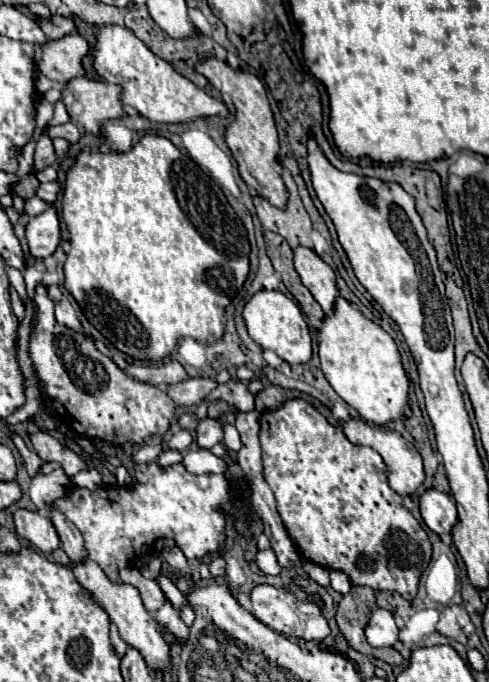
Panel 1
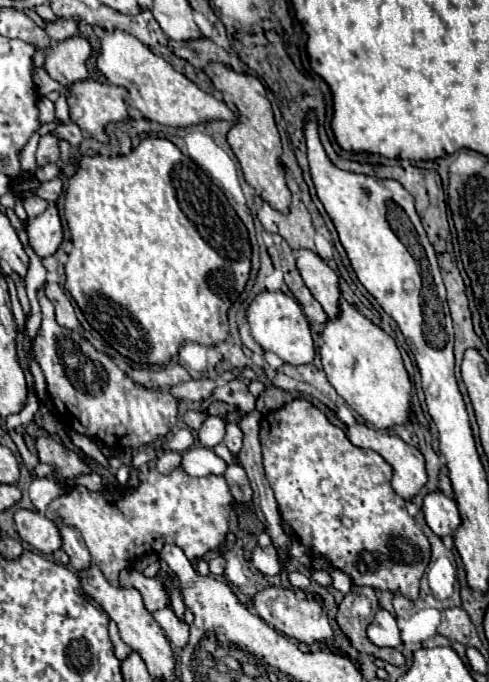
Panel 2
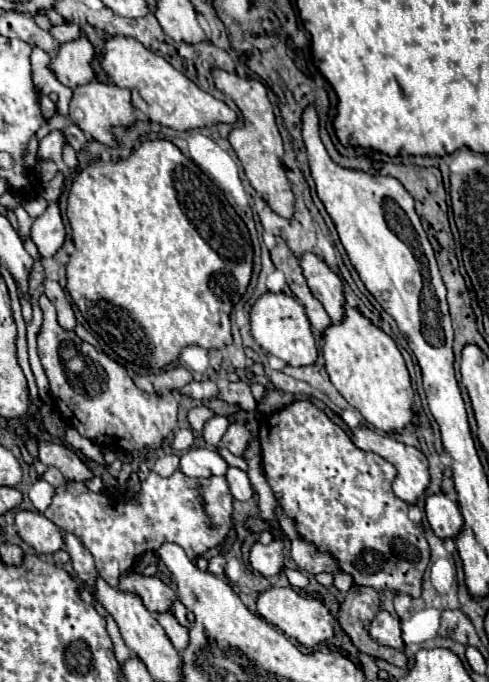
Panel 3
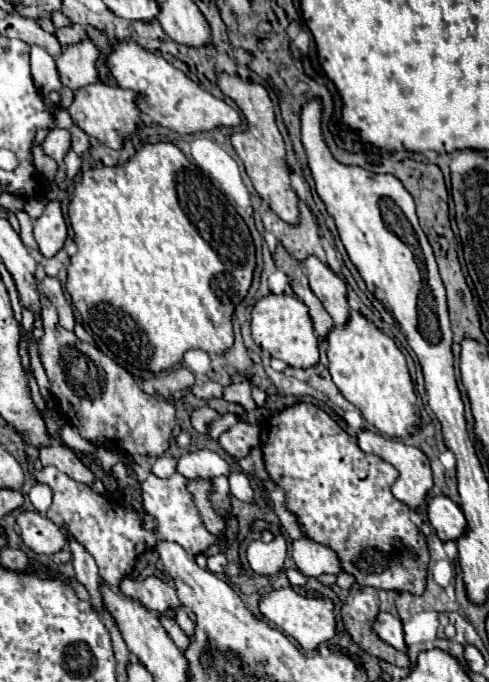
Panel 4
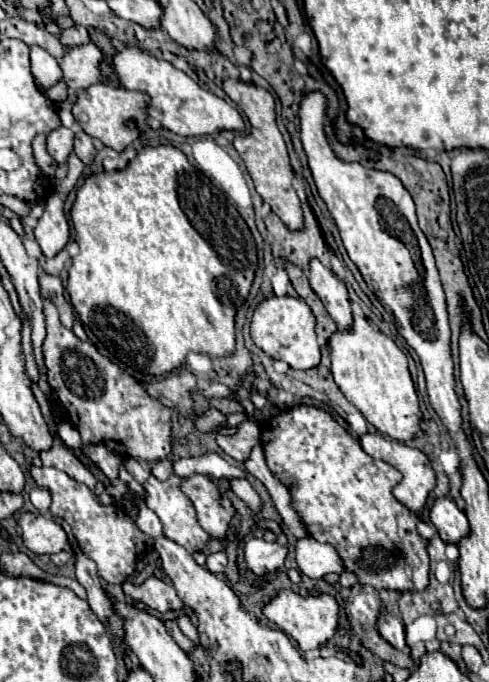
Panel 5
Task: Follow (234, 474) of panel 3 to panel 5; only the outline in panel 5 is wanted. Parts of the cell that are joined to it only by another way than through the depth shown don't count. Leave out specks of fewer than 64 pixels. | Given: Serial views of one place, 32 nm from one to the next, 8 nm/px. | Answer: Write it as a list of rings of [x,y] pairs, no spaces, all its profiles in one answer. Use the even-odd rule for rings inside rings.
[[[230,478],[230,488],[232,488],[232,492],[234,492],[240,500],[244,500],[254,512],[260,510],[260,506],[262,506],[260,496],[254,492],[254,488],[250,486],[250,482],[248,482],[246,478]]]

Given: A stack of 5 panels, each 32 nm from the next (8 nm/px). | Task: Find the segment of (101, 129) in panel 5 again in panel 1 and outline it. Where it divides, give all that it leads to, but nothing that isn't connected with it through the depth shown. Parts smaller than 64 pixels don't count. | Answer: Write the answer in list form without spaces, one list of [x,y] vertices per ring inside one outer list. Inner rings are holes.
[[[86,76],[72,78],[62,86],[62,102],[70,120],[92,134],[98,134],[104,120],[124,114],[118,96],[120,88],[116,84],[90,80]]]

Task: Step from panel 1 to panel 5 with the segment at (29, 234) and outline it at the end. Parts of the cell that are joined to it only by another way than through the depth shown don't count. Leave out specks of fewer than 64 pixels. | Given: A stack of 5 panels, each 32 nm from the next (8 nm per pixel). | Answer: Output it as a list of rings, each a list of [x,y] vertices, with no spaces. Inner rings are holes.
[[[58,194],[46,200],[44,214],[40,216],[34,228],[34,236],[46,258],[56,256],[66,246],[70,230],[68,230],[68,220],[64,216],[64,200]]]

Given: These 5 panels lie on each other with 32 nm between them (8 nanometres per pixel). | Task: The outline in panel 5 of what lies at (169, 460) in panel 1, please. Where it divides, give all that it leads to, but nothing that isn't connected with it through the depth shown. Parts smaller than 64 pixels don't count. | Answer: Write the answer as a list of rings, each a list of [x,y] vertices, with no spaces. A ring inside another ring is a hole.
[[[164,458],[164,460],[158,460],[152,464],[152,474],[158,478],[158,480],[168,480],[172,476],[172,466],[174,462],[170,458]]]

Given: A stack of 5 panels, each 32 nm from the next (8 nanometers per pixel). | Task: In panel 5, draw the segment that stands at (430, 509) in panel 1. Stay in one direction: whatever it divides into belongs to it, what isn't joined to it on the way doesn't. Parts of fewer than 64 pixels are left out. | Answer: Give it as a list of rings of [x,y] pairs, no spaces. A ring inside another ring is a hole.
[[[436,498],[430,508],[430,520],[444,542],[458,544],[460,538],[468,536],[466,514],[450,498]]]

